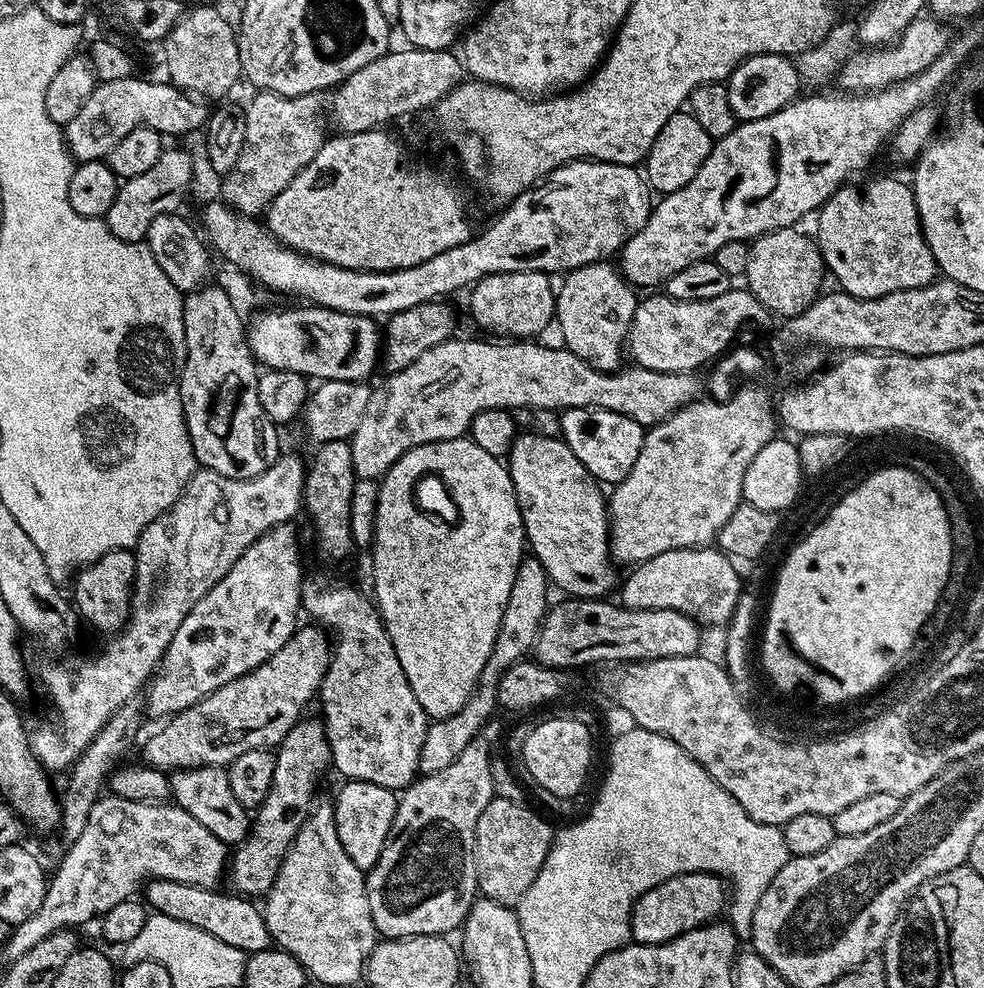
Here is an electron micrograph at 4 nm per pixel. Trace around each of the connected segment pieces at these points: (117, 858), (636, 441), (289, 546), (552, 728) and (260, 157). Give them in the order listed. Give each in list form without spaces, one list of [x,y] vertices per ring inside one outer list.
[[[105,795],[90,810],[90,818],[78,834],[76,840],[67,845],[68,853],[56,873],[51,873],[46,890],[46,898],[42,898],[42,906],[38,906],[38,914],[34,918],[26,918],[26,922],[15,925],[11,929],[12,937],[4,946],[5,961],[11,962],[22,958],[26,950],[38,946],[42,938],[55,932],[71,929],[72,896],[92,896],[92,900],[101,906],[117,904],[135,897],[136,887],[150,880],[173,880],[186,882],[194,886],[215,889],[220,879],[225,879],[226,865],[230,860],[229,849],[202,822],[190,818],[186,810],[182,810],[175,802],[153,802],[150,800],[127,800],[121,796]]]
[[[566,408],[559,413],[562,439],[574,450],[578,462],[597,482],[604,486],[615,486],[623,482],[634,470],[638,454],[642,454],[645,425],[634,422],[626,414],[601,408]]]
[[[292,522],[279,524],[269,532],[263,532],[240,555],[238,562],[230,566],[228,573],[205,596],[198,598],[190,614],[182,618],[182,626],[174,630],[174,638],[170,638],[170,646],[164,651],[164,657],[161,658],[160,666],[146,692],[146,712],[149,717],[167,718],[194,706],[194,702],[226,686],[226,682],[242,678],[247,672],[266,662],[266,658],[270,658],[274,650],[282,650],[282,646],[286,646],[298,627],[296,615],[301,615],[302,612],[300,589],[306,578],[306,573],[300,569],[300,540],[296,537],[294,525]]]
[[[573,718],[567,720],[544,720],[529,731],[524,743],[526,770],[534,774],[541,786],[546,786],[550,794],[576,798],[588,780],[592,768],[592,735],[589,728]]]
[[[262,91],[255,95],[248,108],[243,109],[246,142],[242,142],[242,154],[238,154],[234,170],[223,177],[219,197],[235,212],[253,218],[259,217],[294,174],[318,154],[326,139],[324,120],[320,117],[324,112],[323,95],[311,92],[305,96],[283,96]]]

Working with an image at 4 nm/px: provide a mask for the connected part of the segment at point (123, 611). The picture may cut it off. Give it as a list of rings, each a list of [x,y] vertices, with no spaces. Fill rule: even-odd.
[[[119,548],[107,552],[75,573],[76,585],[70,591],[70,599],[78,613],[79,619],[93,624],[100,632],[115,634],[128,622],[132,613],[132,584],[136,580],[135,551]]]

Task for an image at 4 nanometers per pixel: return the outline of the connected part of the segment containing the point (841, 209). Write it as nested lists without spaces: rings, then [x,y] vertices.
[[[880,176],[865,184],[848,182],[838,189],[823,208],[819,209],[820,221],[816,224],[814,239],[820,245],[824,267],[837,280],[843,291],[859,300],[877,300],[898,290],[914,290],[937,279],[936,259],[924,237],[920,215],[911,183],[895,180],[892,176]]]

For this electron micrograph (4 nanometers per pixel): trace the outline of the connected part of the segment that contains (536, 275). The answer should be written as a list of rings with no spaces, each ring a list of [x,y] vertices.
[[[499,272],[483,276],[470,289],[472,297],[468,300],[468,308],[472,311],[472,320],[480,328],[496,338],[536,338],[553,323],[556,315],[556,292],[551,284],[549,273],[546,272]]]

